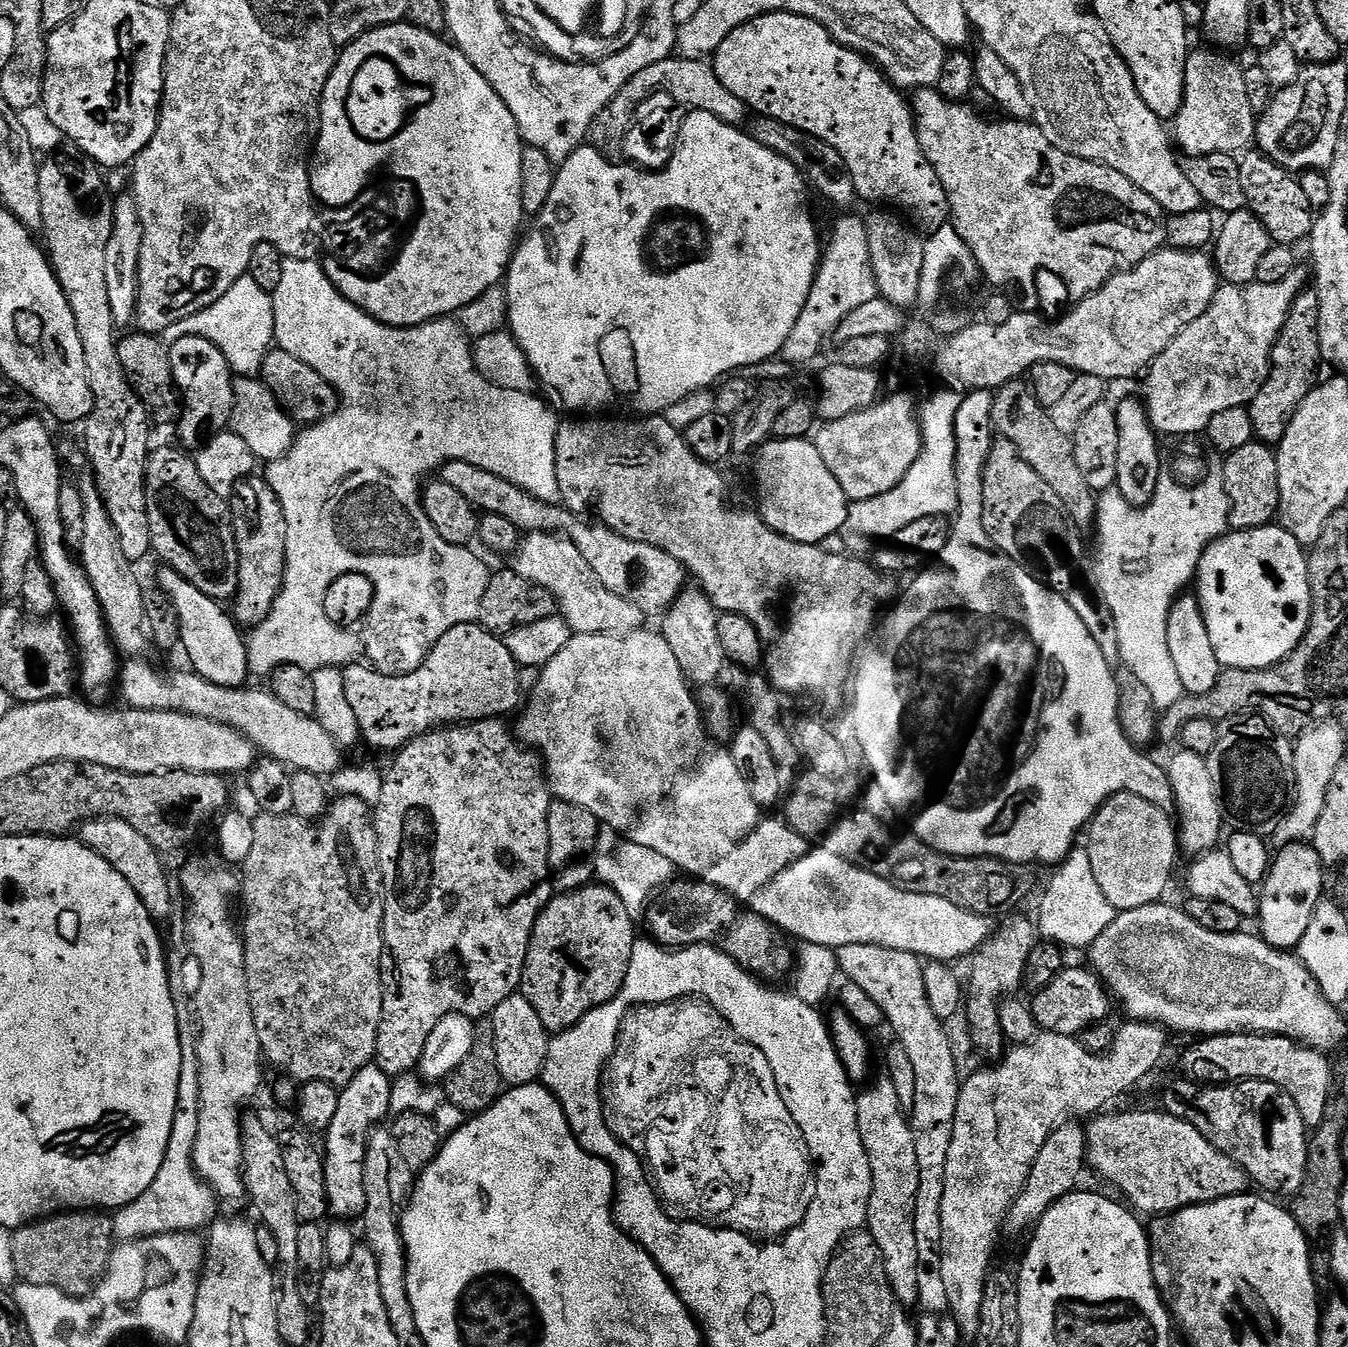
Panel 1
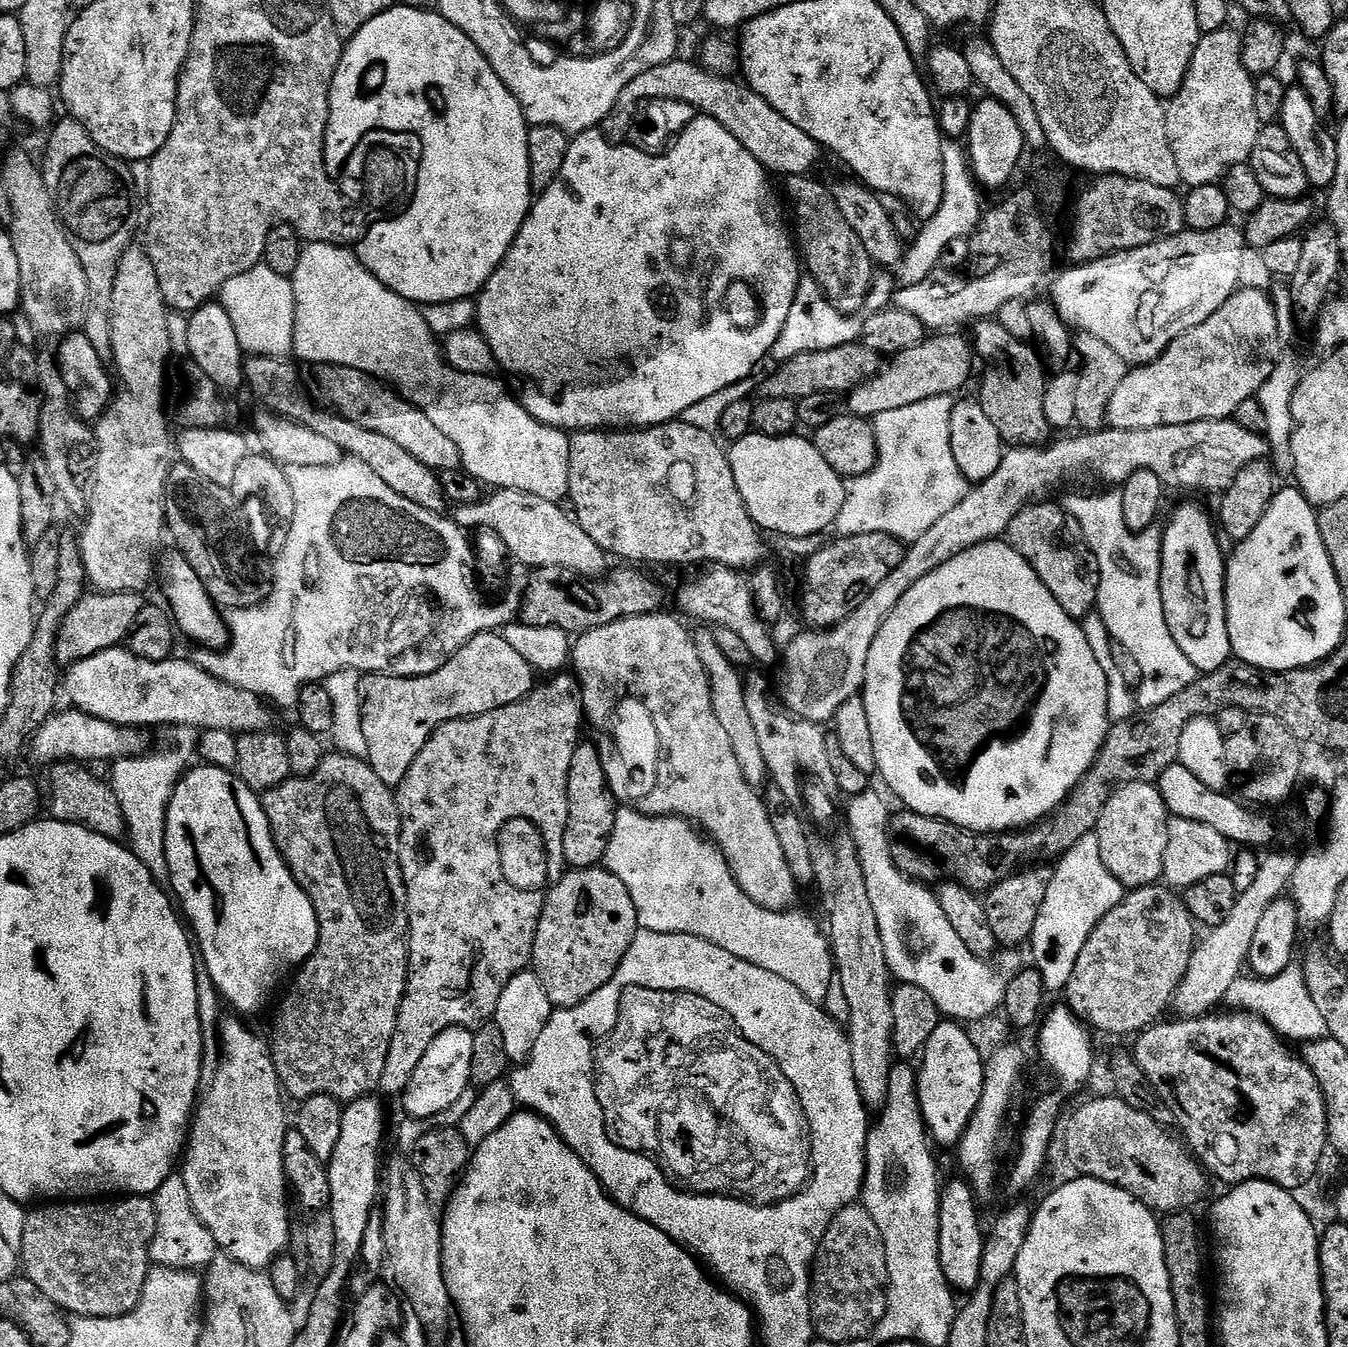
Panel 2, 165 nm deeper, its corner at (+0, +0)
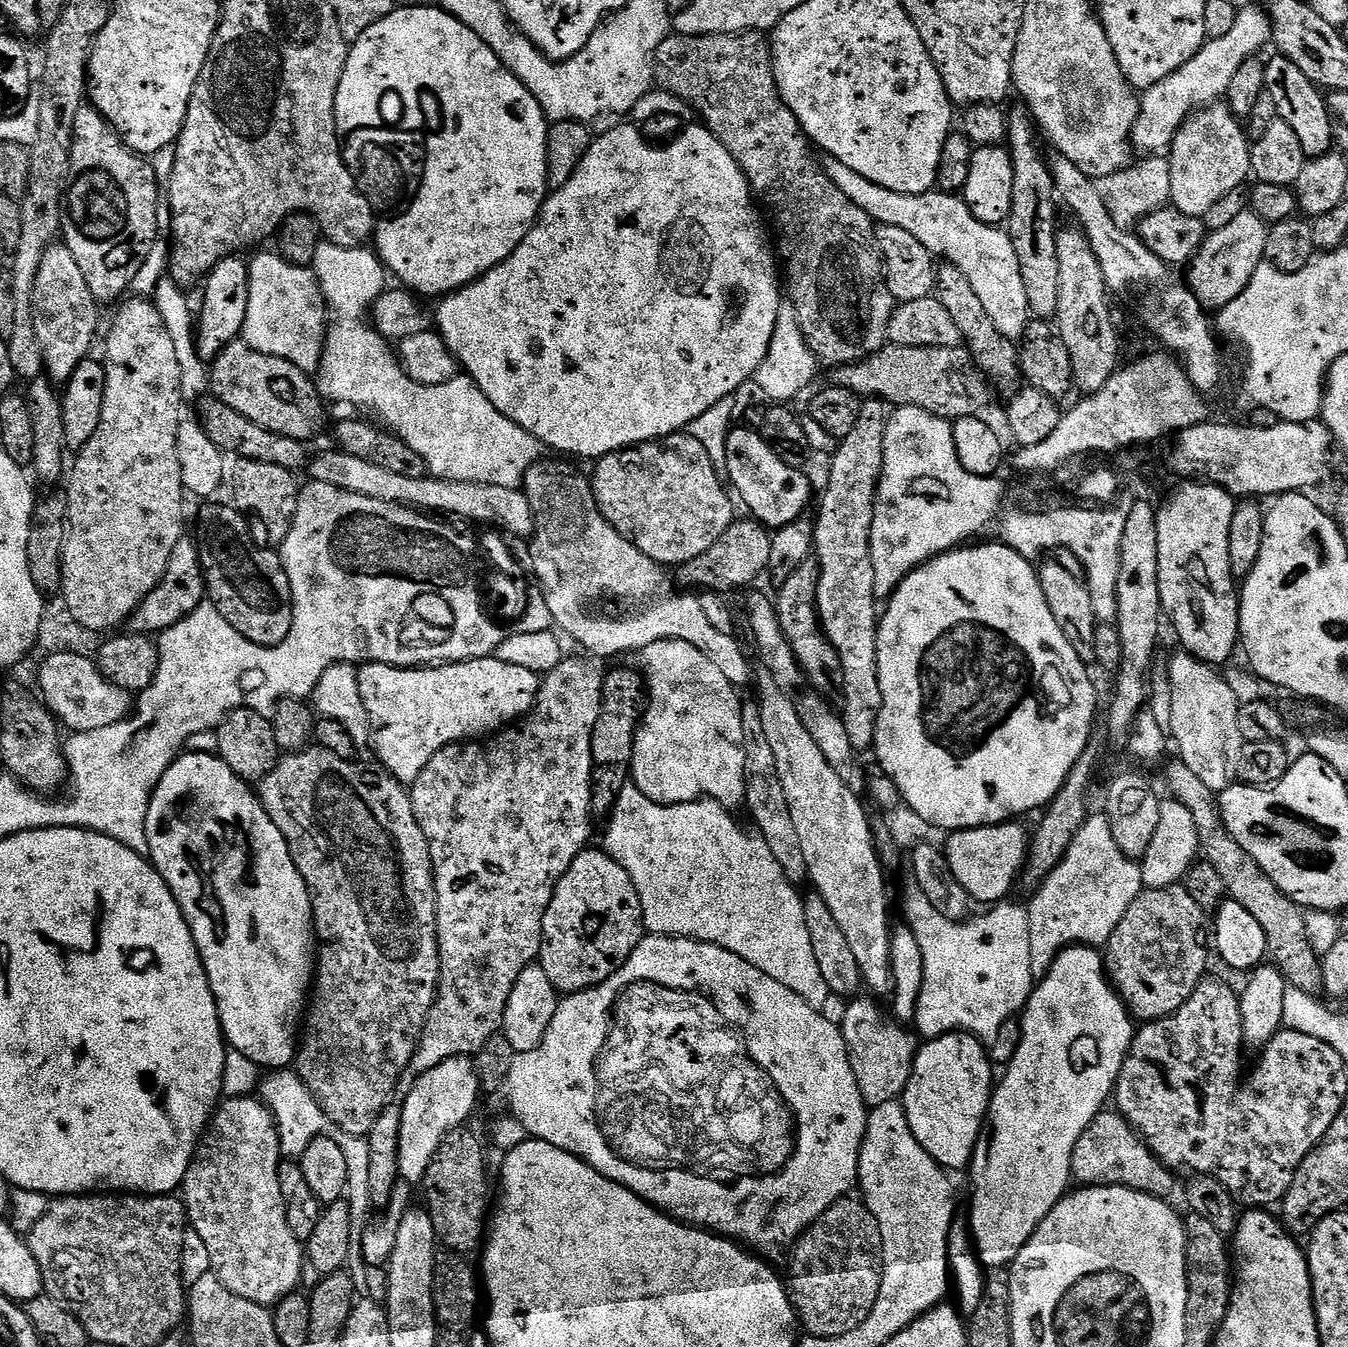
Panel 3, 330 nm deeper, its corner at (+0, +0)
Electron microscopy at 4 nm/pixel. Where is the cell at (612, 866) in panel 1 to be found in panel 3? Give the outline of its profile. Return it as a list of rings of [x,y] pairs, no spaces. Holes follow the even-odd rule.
[[[629,782],[618,794],[603,847],[613,860],[630,874],[642,902],[644,926],[658,936],[682,936],[701,944],[716,944],[738,954],[758,970],[770,974],[782,986],[794,990],[811,1008],[823,1009],[830,1000],[826,978],[818,970],[814,946],[810,946],[810,930],[806,930],[804,896],[797,885],[786,878],[778,858],[763,836],[743,828],[733,813],[716,800],[701,798],[688,804],[655,804],[635,784]]]

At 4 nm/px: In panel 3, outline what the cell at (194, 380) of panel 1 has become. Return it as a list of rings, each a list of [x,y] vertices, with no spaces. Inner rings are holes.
[[[239,255],[227,256],[210,269],[204,284],[204,301],[198,308],[195,321],[196,352],[205,362],[216,359],[226,345],[232,343],[244,331],[246,306],[248,305],[248,264]]]

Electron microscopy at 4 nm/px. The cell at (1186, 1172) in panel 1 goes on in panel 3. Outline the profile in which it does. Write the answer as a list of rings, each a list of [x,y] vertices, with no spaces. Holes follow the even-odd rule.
[[[1114,1110],[1100,1112],[1083,1132],[1071,1156],[1071,1168],[1073,1179],[1089,1187],[1126,1187],[1171,1197],[1173,1169],[1157,1159],[1130,1123]]]

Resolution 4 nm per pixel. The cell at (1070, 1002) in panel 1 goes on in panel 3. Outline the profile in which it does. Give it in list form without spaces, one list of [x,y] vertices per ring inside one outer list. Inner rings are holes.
[[[1183,883],[1171,884],[1165,888],[1149,888],[1140,893],[1110,934],[1103,953],[1104,966],[1112,987],[1120,993],[1124,1007],[1137,1021],[1160,1020],[1174,1014],[1188,1001],[1190,994],[1194,994],[1200,981],[1205,979],[1208,948],[1210,952],[1210,928],[1208,924],[1204,925],[1204,920],[1206,913],[1202,906],[1198,906],[1198,902],[1194,902]]]

